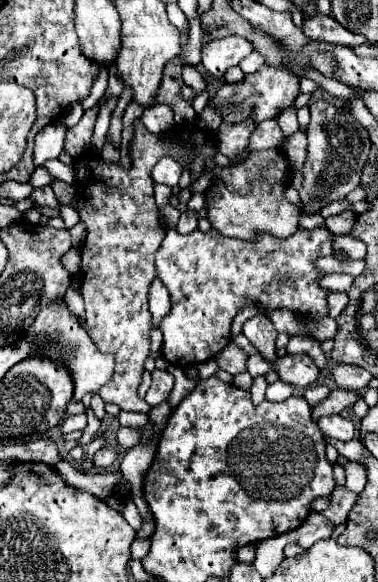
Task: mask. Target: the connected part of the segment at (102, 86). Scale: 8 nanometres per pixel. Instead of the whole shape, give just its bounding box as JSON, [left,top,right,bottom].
[81,66,108,112]

